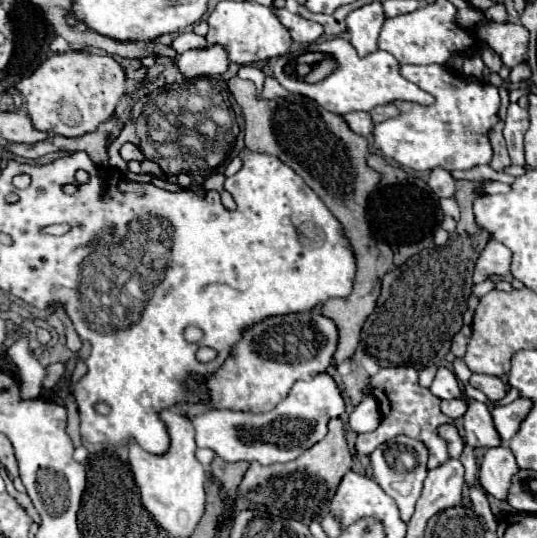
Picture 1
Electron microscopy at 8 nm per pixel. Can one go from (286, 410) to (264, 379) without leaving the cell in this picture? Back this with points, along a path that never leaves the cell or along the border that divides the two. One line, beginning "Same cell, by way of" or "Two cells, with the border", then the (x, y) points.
Two cells, with the border (195, 418), (198, 414), (209, 409), (220, 408), (266, 413), (274, 409), (287, 397), (297, 381), (308, 381), (315, 377), (315, 375), (325, 372)

